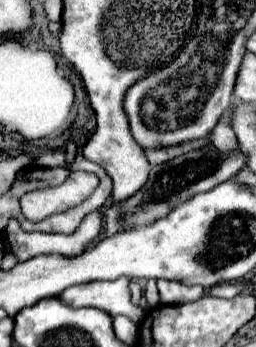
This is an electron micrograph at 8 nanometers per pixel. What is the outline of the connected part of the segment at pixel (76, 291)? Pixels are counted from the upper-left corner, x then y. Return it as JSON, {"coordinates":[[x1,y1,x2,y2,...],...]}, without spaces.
{"coordinates":[[125,276,117,280,99,280,99,282,87,282,69,286,69,290,63,290,61,300,67,302,67,306,73,308,97,308,111,316,127,316,135,324,143,320,143,310,139,306,131,304,131,292,129,284,125,284]]}

